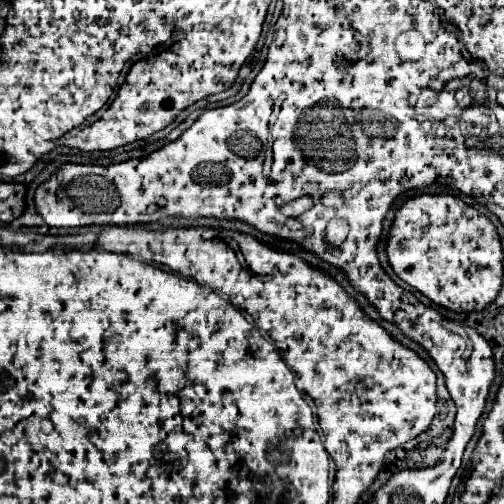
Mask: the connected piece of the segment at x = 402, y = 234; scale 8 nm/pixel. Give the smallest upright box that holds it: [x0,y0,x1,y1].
[387,194,501,312]

